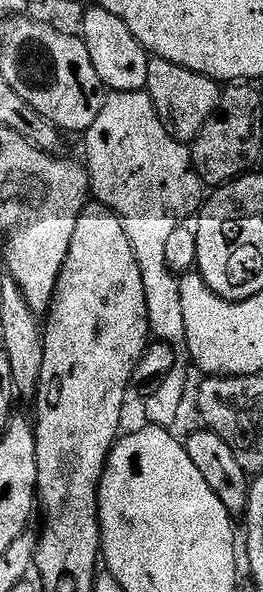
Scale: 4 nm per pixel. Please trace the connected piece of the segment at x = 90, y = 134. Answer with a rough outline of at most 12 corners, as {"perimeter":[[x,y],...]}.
{"perimeter":[[147,90],[83,132],[91,194],[123,221],[151,334],[183,344],[174,229],[206,188]]}

